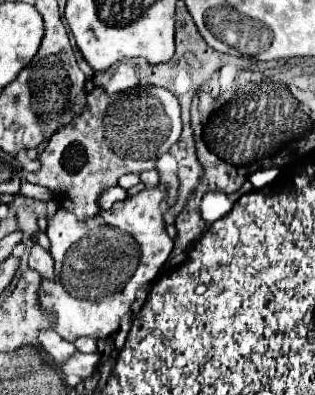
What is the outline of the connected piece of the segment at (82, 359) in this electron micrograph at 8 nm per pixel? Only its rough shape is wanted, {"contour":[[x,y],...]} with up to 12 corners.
{"contour":[[73,354],[61,364],[63,374],[91,378],[97,374],[101,354]]}

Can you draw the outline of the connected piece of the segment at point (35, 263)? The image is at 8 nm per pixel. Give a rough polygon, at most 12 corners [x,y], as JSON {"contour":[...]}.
{"contour":[[39,244],[29,250],[29,268],[53,278],[53,258]]}

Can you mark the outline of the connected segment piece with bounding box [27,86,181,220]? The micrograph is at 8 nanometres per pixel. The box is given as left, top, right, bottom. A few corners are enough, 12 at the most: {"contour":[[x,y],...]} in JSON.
{"contour":[[93,88],[27,180],[79,220],[179,140],[167,88]]}

